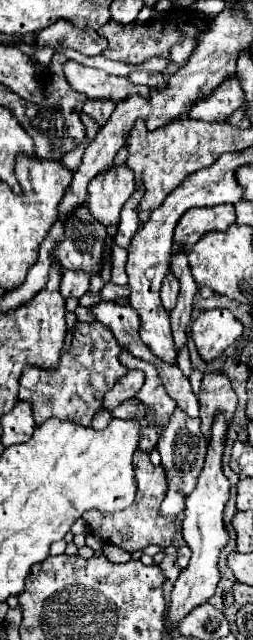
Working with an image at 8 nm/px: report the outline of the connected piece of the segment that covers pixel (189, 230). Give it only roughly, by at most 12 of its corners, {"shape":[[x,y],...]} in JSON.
{"shape":[[194,207],[178,221],[172,251],[208,231],[226,231],[234,207]]}

